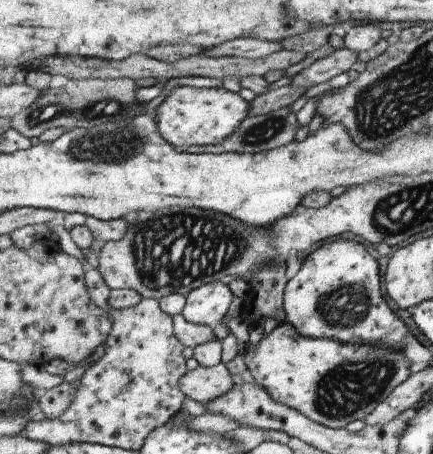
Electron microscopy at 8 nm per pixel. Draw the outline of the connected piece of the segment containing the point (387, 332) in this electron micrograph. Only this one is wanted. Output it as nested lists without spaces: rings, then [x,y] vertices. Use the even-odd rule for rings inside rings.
[[[351,240],[327,241],[301,263],[297,274],[287,283],[283,294],[285,321],[290,322],[305,338],[329,337],[353,345],[385,345],[383,348],[404,351],[406,344],[403,339],[409,329],[397,313],[389,308],[381,293],[380,283],[378,261],[363,244]]]

